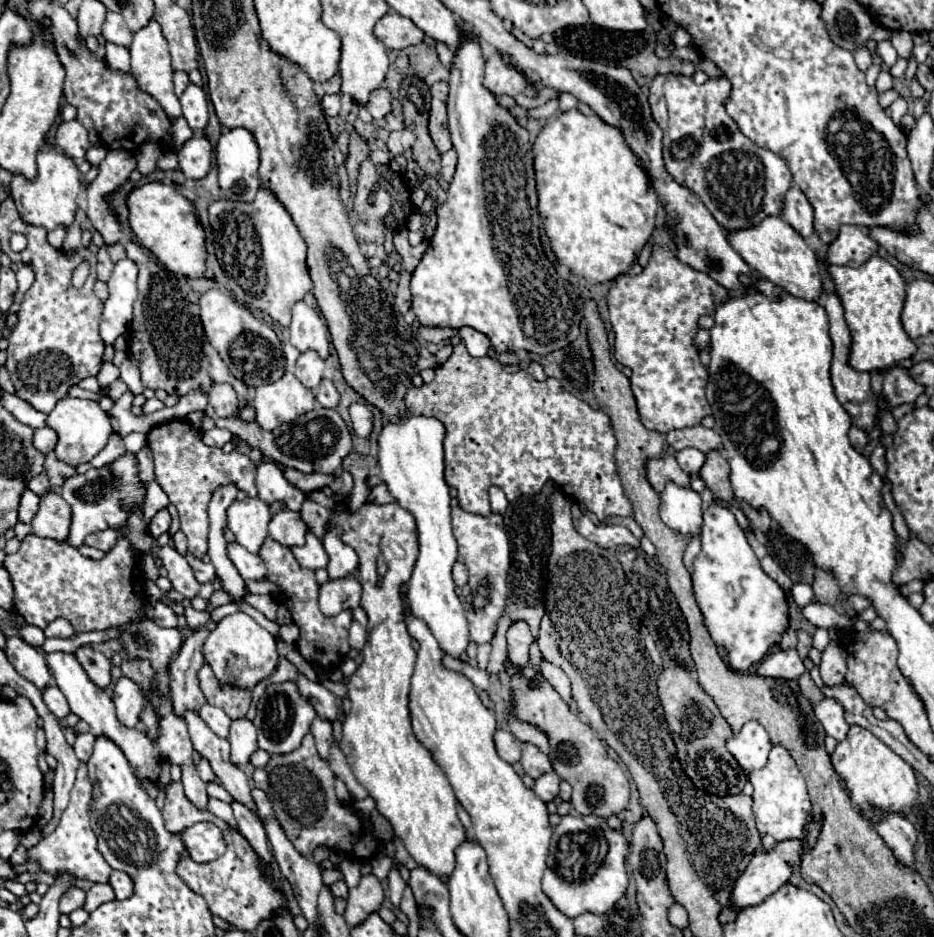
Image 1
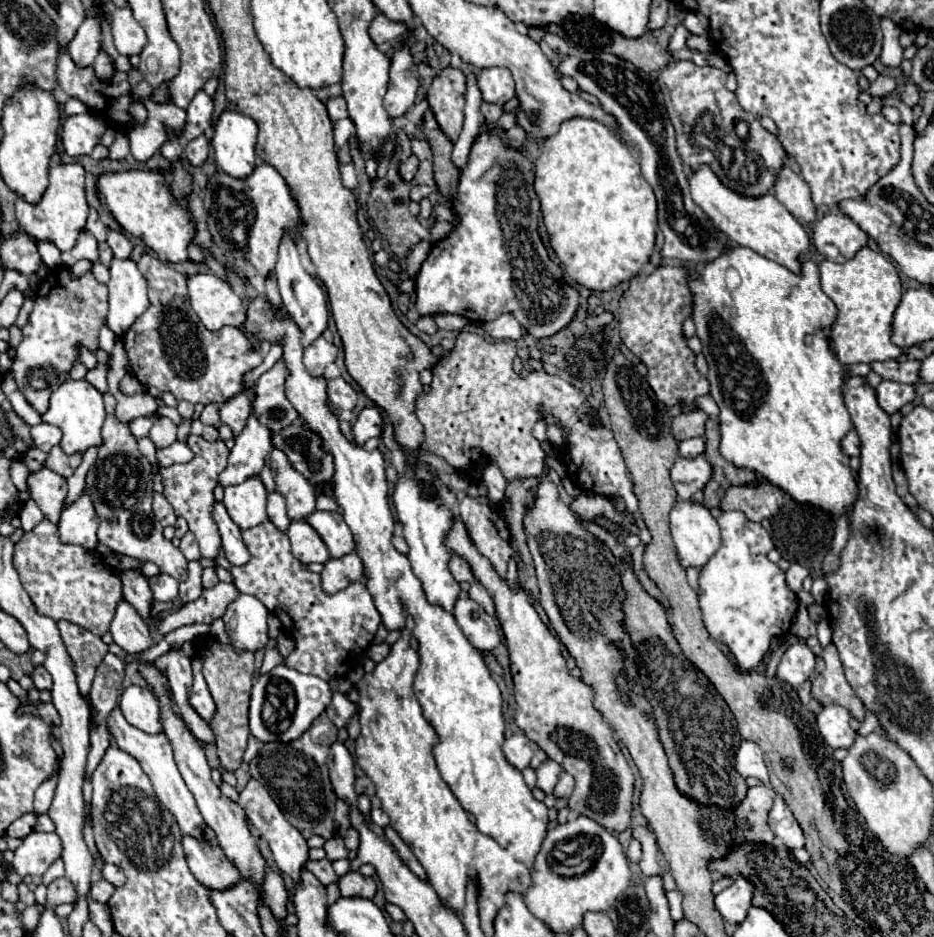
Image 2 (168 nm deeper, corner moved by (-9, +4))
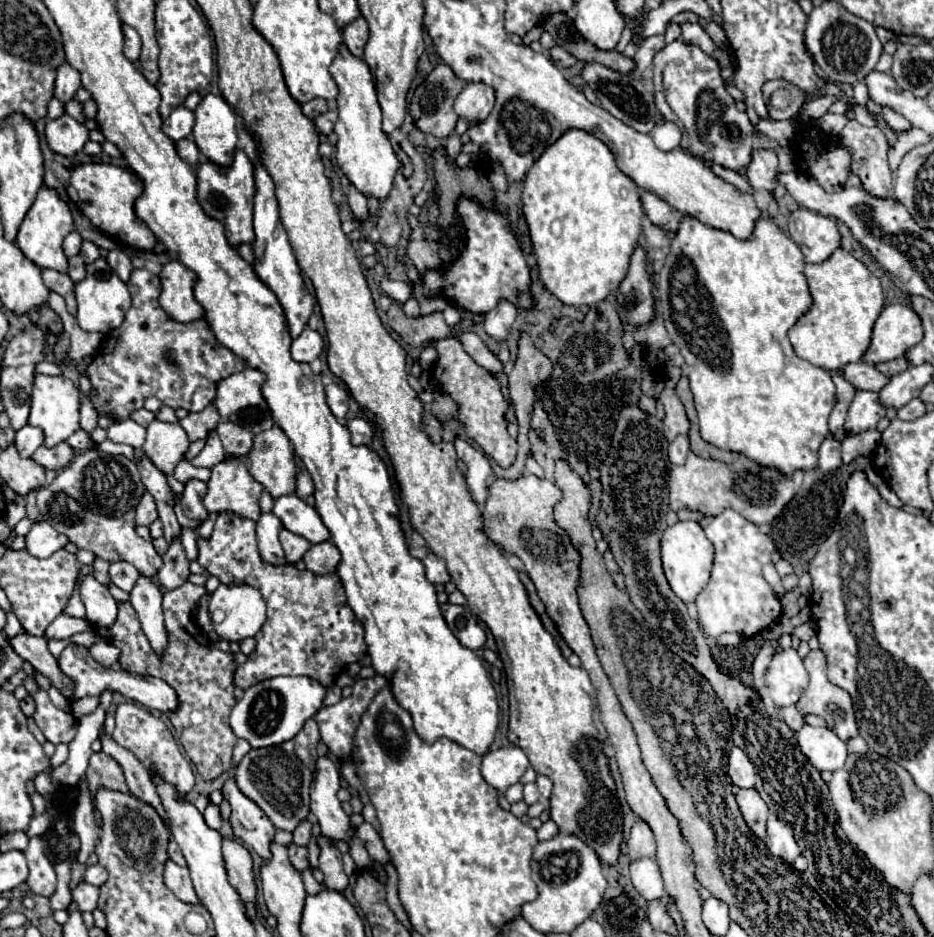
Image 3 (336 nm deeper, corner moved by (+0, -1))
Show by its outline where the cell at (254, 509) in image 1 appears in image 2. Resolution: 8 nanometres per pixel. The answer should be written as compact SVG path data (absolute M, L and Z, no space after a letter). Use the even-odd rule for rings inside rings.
M258 475L248 477L240 485L224 487L224 507L232 521L246 529L246 525L260 525L266 515L266 487Z

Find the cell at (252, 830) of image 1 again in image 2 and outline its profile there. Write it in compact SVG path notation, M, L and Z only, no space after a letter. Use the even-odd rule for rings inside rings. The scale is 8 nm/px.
M266 867L266 889L262 889L262 897L266 897L266 905L270 905L270 909L274 909L274 915L280 921L284 921L288 891L284 889L280 875L276 875L270 867Z

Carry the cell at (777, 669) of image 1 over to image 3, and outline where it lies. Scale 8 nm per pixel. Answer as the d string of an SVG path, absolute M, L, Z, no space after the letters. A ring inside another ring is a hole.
M787 648L777 654L765 672L765 684L777 706L795 704L807 682L807 670L795 648Z

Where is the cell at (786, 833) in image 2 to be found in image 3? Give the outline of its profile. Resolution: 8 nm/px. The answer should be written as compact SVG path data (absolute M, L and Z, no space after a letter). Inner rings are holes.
M771 814L767 820L765 844L773 856L783 858L789 864L801 854L795 838L793 838L793 828L785 822L779 822L775 814Z

